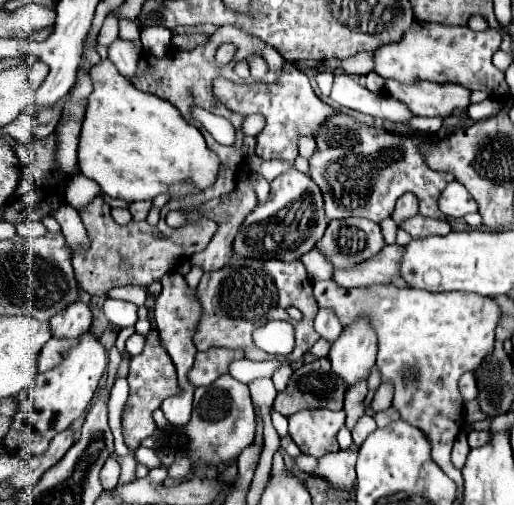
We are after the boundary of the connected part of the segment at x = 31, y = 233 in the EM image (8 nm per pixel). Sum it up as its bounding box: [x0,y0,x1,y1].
[16,223,48,237]

